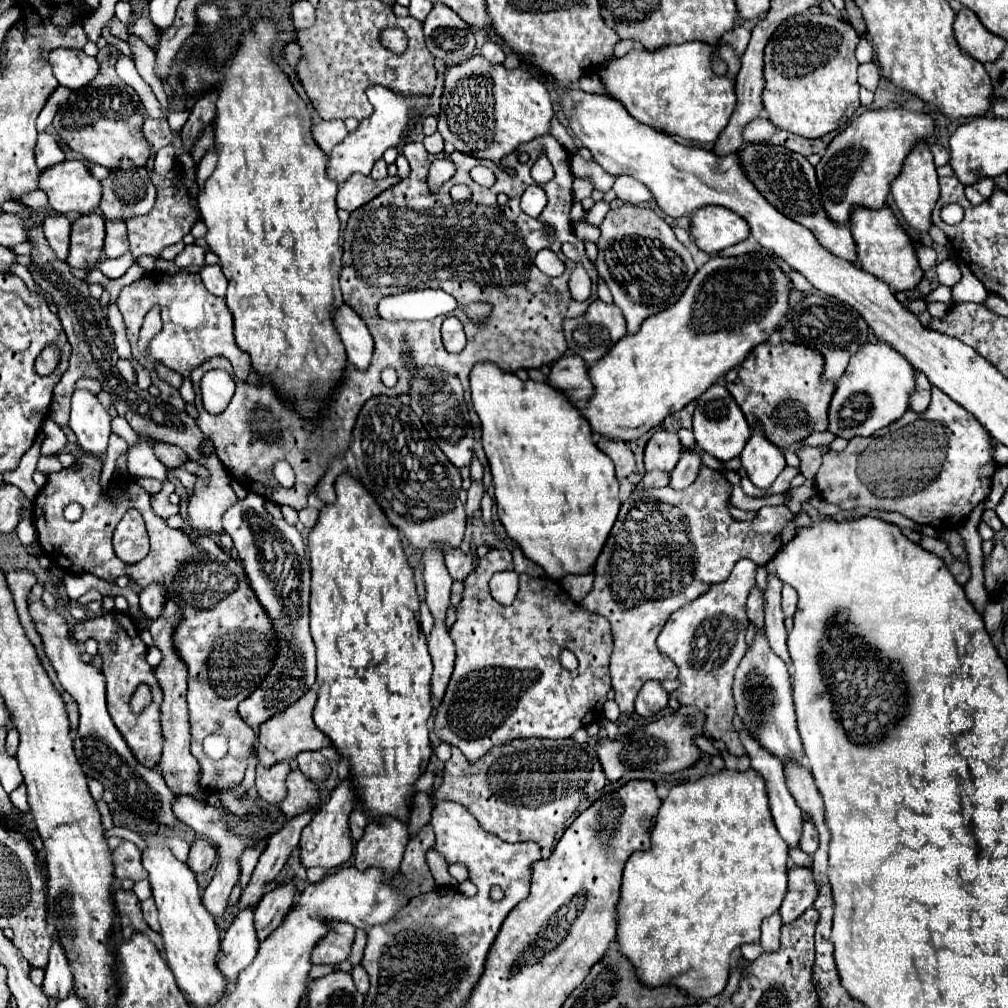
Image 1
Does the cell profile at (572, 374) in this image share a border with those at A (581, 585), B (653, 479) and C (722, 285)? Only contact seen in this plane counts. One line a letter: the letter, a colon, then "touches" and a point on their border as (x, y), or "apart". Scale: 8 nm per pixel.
A: apart
B: apart
C: touches (592, 384)

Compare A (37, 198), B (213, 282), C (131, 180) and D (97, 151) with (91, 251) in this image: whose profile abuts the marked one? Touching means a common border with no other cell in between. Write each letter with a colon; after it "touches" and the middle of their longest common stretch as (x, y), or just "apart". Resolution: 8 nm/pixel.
A: apart
B: apart
C: touches (101, 214)
D: apart

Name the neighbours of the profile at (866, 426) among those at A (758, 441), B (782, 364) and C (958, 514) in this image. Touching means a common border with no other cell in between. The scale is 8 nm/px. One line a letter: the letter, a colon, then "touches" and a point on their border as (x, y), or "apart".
A: apart
B: touches (829, 406)
C: touches (879, 429)

